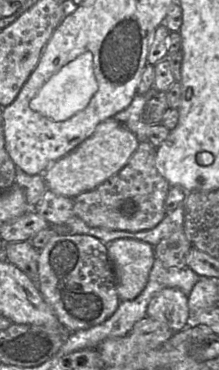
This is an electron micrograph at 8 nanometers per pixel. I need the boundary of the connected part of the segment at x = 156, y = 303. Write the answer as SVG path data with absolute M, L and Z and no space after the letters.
M164 288L151 298L147 316L165 323L175 333L187 325L190 316L188 296L180 289Z

